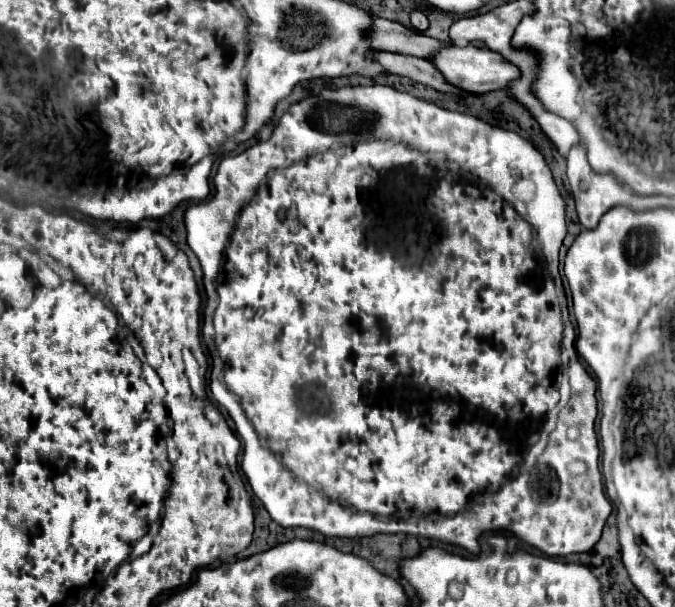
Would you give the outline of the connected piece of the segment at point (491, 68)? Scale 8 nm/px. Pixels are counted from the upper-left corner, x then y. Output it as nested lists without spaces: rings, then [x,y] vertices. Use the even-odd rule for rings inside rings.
[[[450,45],[450,49],[442,49],[442,53],[438,53],[438,57],[434,57],[434,65],[438,65],[440,73],[452,85],[458,85],[464,91],[478,93],[478,95],[498,91],[498,89],[508,89],[508,85],[520,77],[520,69],[516,65],[512,65],[510,61],[506,61],[500,53],[482,51],[474,45],[466,45],[466,47]]]

